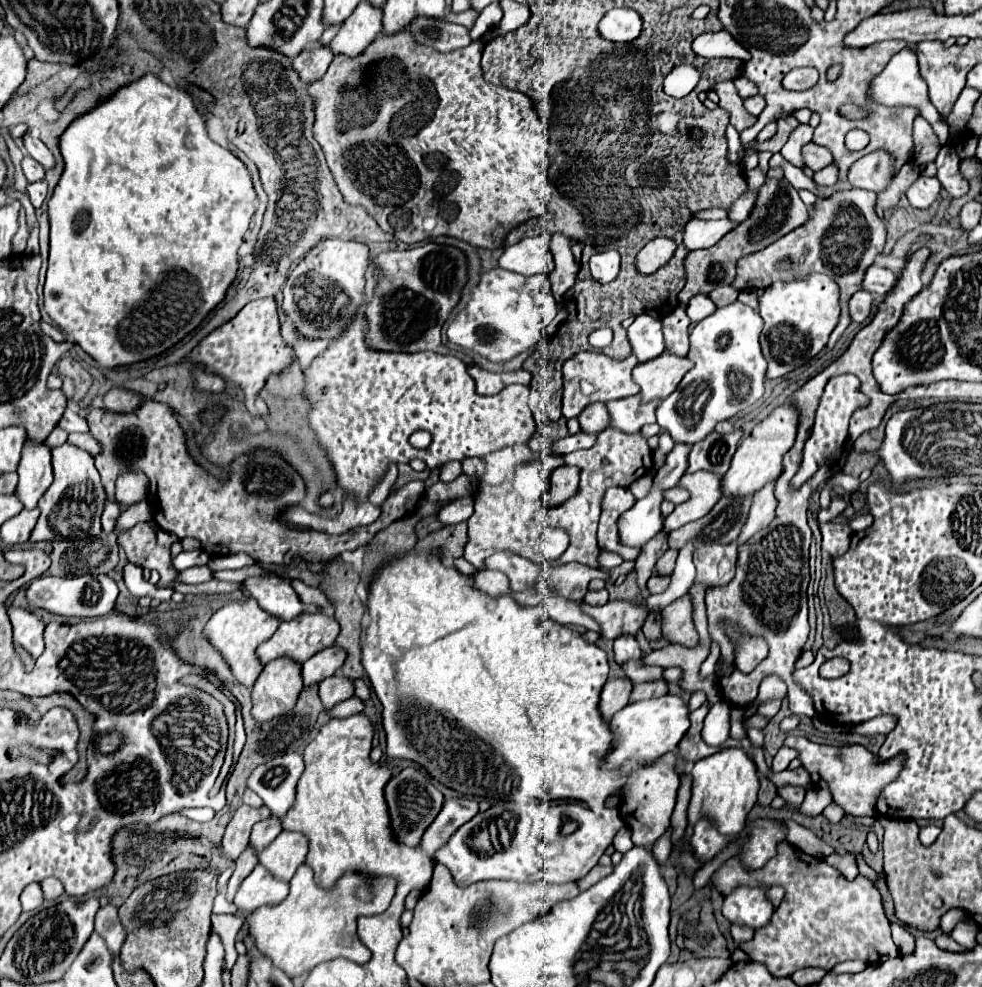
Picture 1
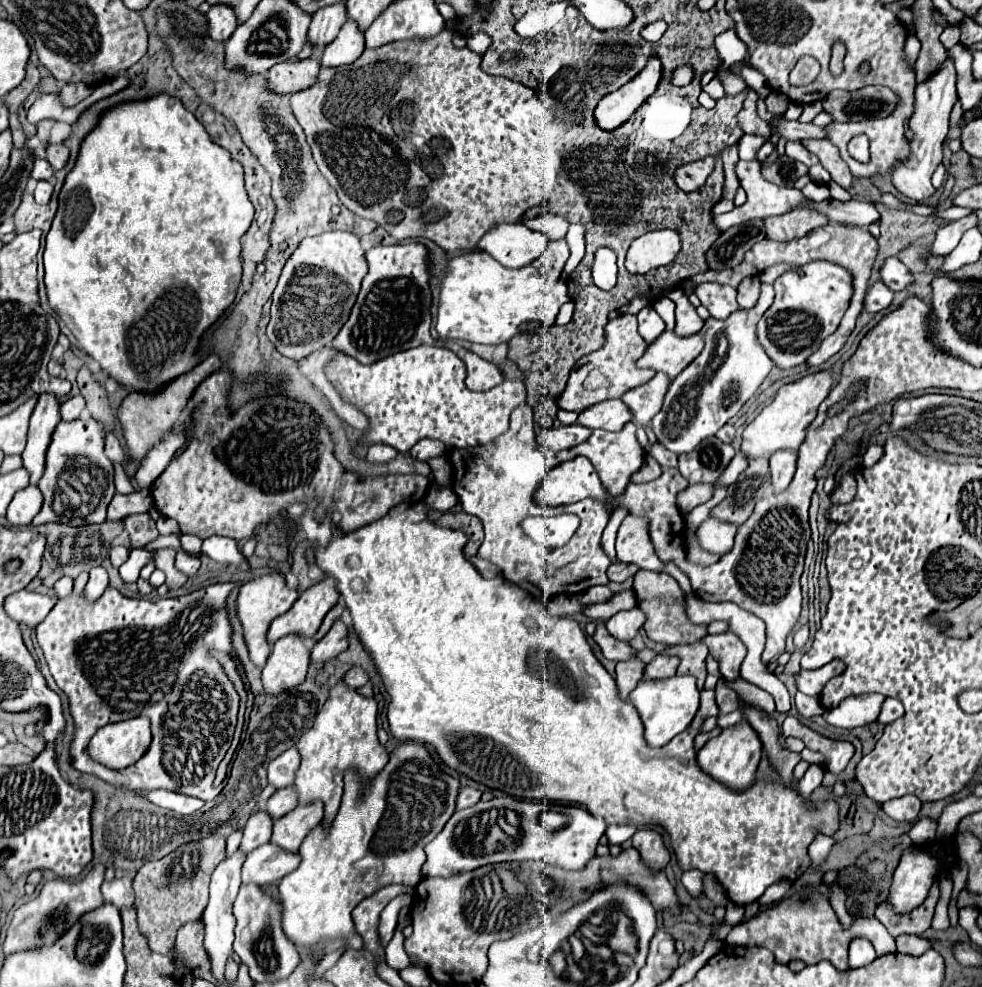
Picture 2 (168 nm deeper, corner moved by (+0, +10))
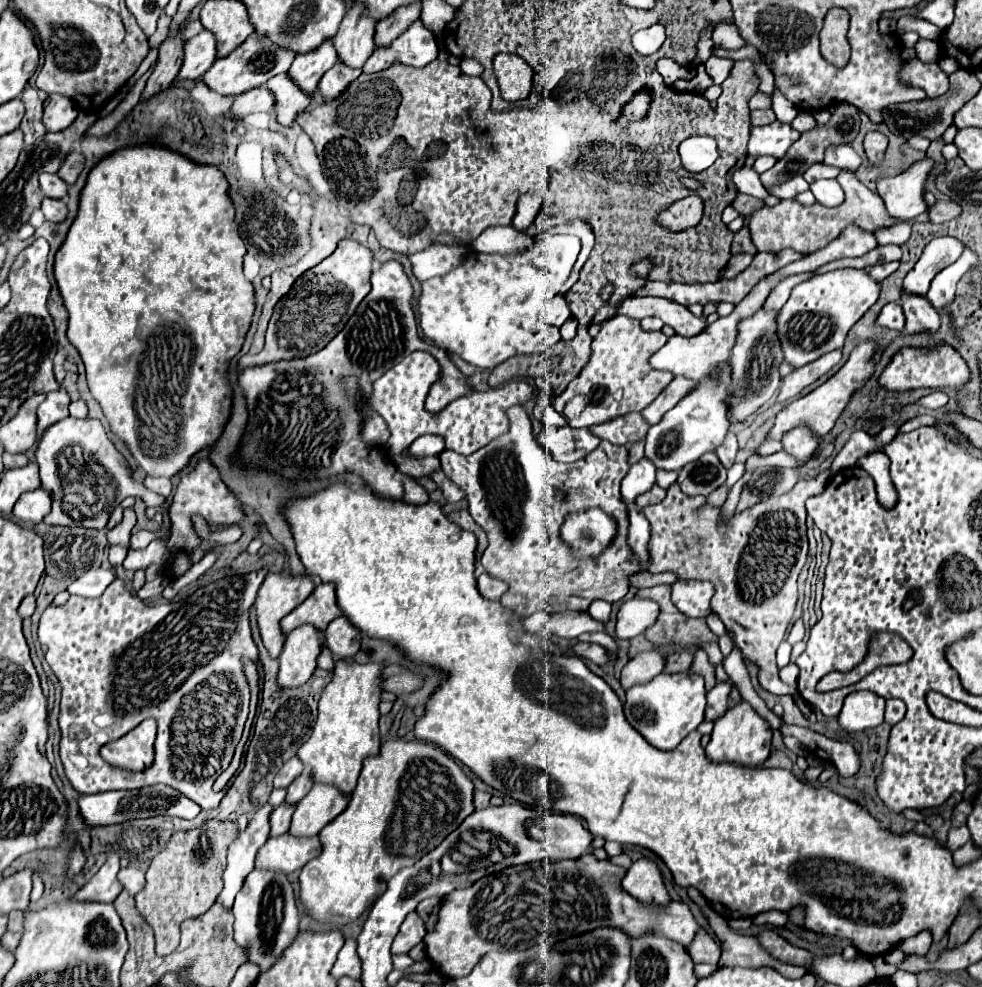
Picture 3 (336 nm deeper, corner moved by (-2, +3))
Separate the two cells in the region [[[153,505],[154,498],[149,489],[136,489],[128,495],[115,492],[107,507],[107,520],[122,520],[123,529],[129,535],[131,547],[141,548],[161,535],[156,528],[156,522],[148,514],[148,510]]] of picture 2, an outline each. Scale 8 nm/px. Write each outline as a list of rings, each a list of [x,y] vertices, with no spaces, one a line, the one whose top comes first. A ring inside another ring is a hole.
[[[136,489],[128,495],[115,492],[107,507],[108,521],[123,521],[126,516],[146,513],[154,505],[154,498],[149,489]]]
[[[148,512],[126,516],[122,522],[124,526],[123,529],[127,531],[131,547],[134,549],[151,543],[153,539],[157,539],[159,535],[161,535],[156,528],[156,522],[150,518]]]

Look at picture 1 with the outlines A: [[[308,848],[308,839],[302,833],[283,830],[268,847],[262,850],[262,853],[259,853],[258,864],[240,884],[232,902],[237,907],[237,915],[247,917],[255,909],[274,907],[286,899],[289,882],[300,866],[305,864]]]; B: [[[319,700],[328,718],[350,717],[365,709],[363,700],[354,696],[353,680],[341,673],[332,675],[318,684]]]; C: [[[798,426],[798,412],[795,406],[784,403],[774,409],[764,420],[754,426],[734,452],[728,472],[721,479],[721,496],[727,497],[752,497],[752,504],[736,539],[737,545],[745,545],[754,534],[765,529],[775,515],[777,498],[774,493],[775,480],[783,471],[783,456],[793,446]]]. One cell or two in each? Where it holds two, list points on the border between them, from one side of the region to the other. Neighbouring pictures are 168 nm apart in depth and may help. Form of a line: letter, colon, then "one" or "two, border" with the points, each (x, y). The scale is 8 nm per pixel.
A: two, border (258, 864), (260, 863), (275, 878), (288, 883)
B: two, border (353, 695), (337, 702), (326, 711)
C: two, border (774, 481), (767, 482), (751, 496)

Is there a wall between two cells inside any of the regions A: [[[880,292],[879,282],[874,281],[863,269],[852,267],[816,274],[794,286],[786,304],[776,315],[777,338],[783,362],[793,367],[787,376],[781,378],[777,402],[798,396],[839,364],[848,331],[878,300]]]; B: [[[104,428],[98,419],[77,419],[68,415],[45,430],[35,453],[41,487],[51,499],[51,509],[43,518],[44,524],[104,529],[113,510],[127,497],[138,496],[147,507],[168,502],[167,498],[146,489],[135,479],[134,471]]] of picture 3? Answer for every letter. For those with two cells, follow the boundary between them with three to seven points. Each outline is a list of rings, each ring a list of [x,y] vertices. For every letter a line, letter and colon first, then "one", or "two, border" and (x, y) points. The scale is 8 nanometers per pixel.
A: two, border (842, 348), (827, 351), (808, 363), (793, 369)
B: one

